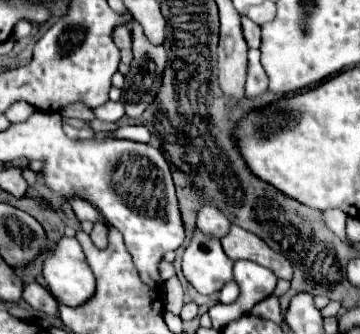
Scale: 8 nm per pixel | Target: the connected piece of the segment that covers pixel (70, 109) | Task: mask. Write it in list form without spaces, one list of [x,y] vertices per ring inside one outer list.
[[[74,102],[74,104],[68,104],[60,110],[62,116],[68,116],[68,118],[78,118],[78,120],[84,120],[84,122],[92,122],[96,116],[94,116],[94,110],[90,106],[86,106],[84,102]]]

